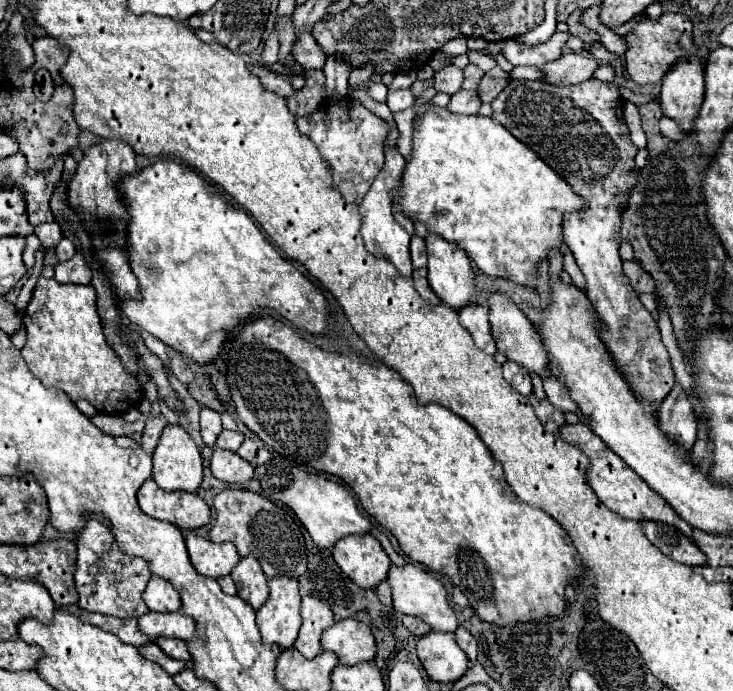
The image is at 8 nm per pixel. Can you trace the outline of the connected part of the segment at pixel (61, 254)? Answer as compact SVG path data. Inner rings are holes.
M66 236L58 242L58 246L56 246L56 258L58 260L70 260L72 256L76 254L76 246L72 244L72 240L68 240Z

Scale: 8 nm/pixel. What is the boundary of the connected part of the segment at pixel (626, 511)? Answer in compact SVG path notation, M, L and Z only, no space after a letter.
M578 422L578 424L564 424L562 430L562 440L566 440L572 446L578 446L588 458L590 458L590 468L588 468L588 482L592 486L592 490L596 492L596 496L612 510L616 512L620 518L624 520L636 520L636 522L644 522L644 520L654 520L654 522L662 522L662 524L670 524L674 528L678 528L686 538L694 538L692 536L692 528L688 526L688 522L684 522L674 510L672 506L658 496L638 474L634 474L620 456L616 456L586 424Z

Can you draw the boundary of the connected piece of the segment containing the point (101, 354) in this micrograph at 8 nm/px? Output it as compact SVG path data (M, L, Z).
M38 278L36 286L34 286L34 292L32 292L32 300L30 304L26 306L26 318L24 318L24 328L26 328L26 334L28 334L28 342L26 346L22 348L22 358L24 362L28 364L30 372L46 386L46 388L56 388L56 390L62 390L70 400L78 400L78 398L84 398L88 400L100 414L108 414L108 416L124 416L130 408L136 408L142 400L142 386L138 384L136 376L132 376L124 364L120 362L120 356L106 344L106 338L104 338L104 332L102 332L102 324L100 324L100 318L98 318L98 312L96 312L96 292L92 286L78 286L78 284L60 284L56 282L54 278Z

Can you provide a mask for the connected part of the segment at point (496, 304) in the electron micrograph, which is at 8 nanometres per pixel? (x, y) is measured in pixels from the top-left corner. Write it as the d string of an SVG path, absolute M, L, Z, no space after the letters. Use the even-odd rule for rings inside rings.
M490 294L488 298L488 308L490 308L490 324L492 324L492 336L494 342L498 346L498 350L512 362L516 362L518 366L522 366L528 374L538 374L542 380L548 376L548 356L542 348L540 336L534 330L532 322L524 316L524 312L510 302L508 298L504 298L502 294Z

